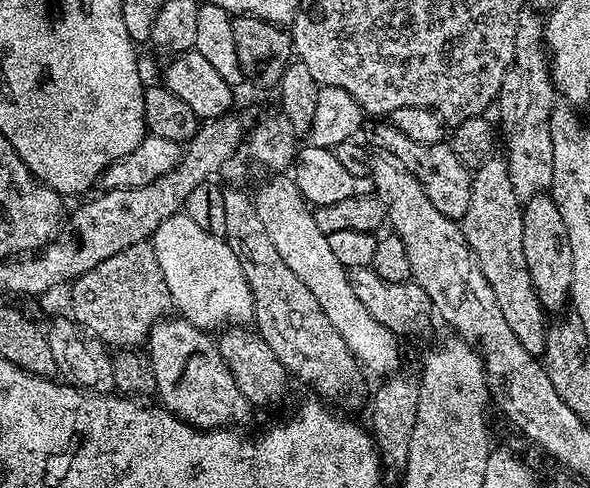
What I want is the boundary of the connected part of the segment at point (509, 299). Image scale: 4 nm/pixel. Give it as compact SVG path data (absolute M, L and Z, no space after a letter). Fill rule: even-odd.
M504 155L490 156L472 177L471 206L467 206L467 214L459 222L461 232L477 255L483 278L487 278L491 290L495 290L495 302L499 302L507 326L511 326L517 337L524 339L527 330L524 324L537 326L547 318L547 313L535 294L531 274L527 274L527 258L523 258L523 201L515 194L515 186L511 186Z

